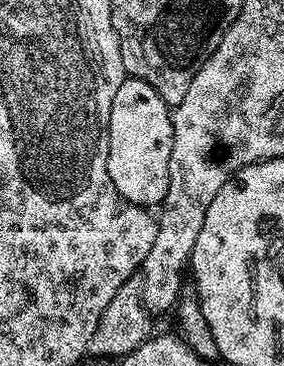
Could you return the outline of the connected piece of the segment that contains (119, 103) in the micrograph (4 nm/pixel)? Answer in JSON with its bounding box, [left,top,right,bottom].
[107,76,173,208]

